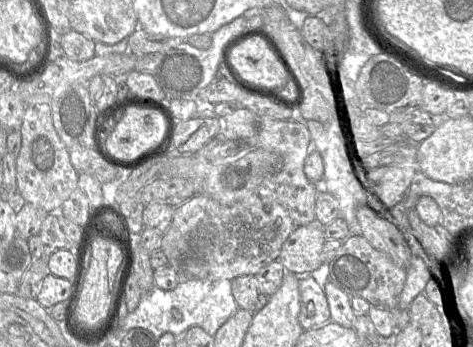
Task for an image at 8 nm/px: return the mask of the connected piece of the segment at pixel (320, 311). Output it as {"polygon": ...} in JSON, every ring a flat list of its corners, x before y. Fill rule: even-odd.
{"polygon":[[311,276,299,279,298,320,303,331,311,330,330,321,327,298,321,286]]}

